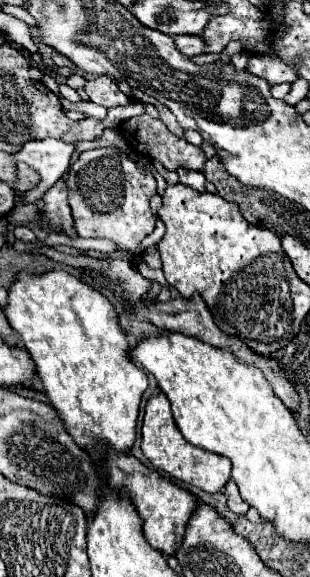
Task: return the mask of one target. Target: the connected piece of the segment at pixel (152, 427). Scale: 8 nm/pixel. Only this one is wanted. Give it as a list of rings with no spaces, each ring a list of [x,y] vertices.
[[[164,394],[152,396],[146,404],[146,414],[144,414],[144,424],[142,424],[142,452],[152,462],[154,468],[166,472],[168,476],[176,480],[182,480],[204,492],[210,492],[210,494],[222,490],[224,484],[230,480],[230,460],[228,458],[222,458],[204,448],[192,446],[190,442],[182,438],[182,434],[178,432],[174,424],[170,402]]]

